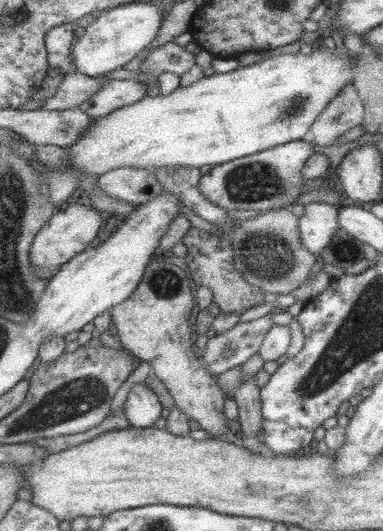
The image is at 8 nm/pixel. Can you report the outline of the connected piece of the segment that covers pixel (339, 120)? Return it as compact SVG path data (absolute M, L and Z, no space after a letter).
M353 83L337 91L329 105L319 113L308 130L308 138L313 144L329 146L347 130L362 124L364 108Z

